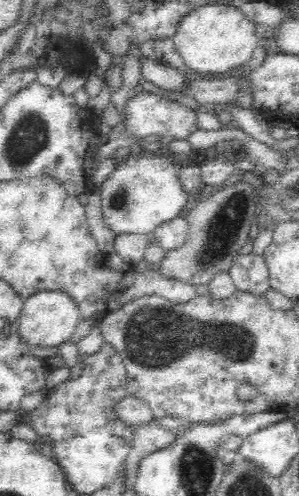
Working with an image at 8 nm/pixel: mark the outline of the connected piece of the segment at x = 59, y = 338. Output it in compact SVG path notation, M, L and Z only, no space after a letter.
M43 291L24 300L21 315L17 319L20 340L30 349L34 347L59 347L69 341L82 317L77 304L66 293Z

